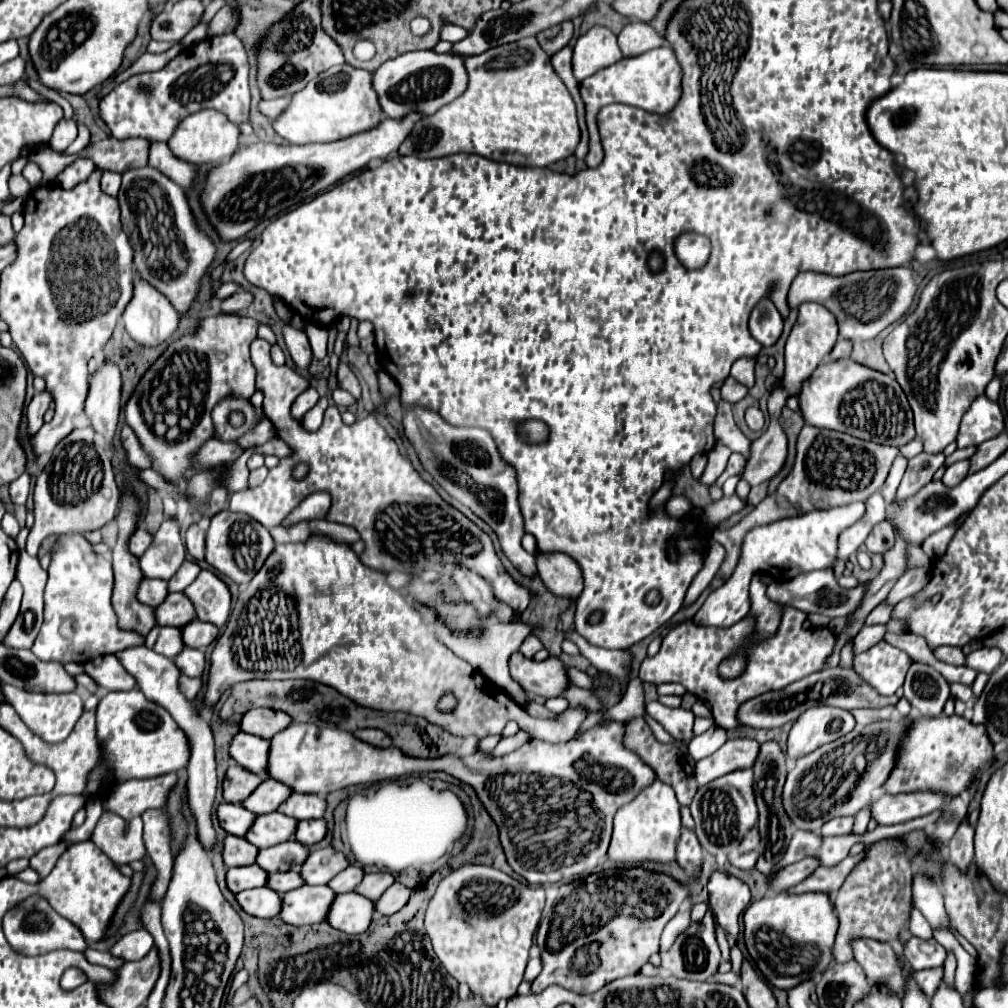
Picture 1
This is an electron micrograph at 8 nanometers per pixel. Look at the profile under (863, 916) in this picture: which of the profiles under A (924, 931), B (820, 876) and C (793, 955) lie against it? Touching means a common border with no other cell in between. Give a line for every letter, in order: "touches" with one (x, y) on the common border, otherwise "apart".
A: touches (908, 919)
B: touches (847, 874)
C: touches (837, 929)

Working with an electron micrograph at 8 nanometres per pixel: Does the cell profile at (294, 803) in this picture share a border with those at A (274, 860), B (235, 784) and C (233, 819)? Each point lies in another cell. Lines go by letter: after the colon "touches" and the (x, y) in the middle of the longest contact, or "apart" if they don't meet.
A: apart
B: apart
C: apart

